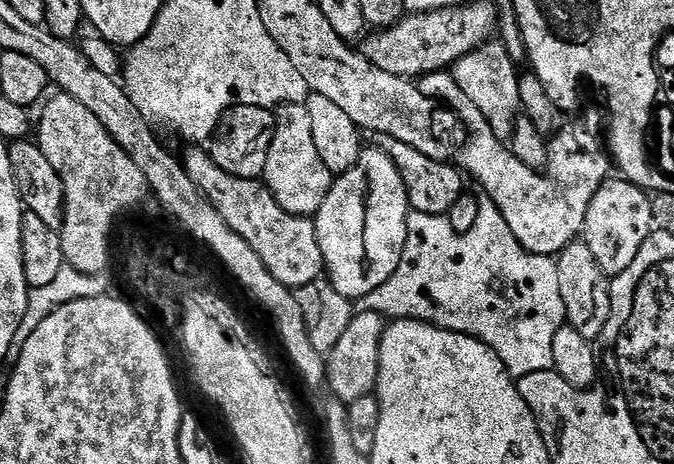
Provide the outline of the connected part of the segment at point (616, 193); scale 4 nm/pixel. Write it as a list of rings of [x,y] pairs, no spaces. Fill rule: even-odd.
[[[623,178],[605,179],[600,189],[594,194],[590,206],[586,210],[586,222],[582,239],[590,246],[590,254],[594,254],[594,262],[604,271],[604,275],[615,278],[638,258],[638,250],[642,250],[642,242],[654,231],[652,223],[652,201],[645,189]]]

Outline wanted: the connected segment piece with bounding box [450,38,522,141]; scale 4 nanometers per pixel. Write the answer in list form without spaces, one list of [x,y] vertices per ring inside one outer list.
[[[489,39],[487,44],[482,44],[474,51],[466,54],[451,69],[452,77],[458,82],[462,94],[470,97],[470,102],[482,110],[486,122],[494,130],[500,140],[507,141],[512,134],[512,122],[521,115],[520,107],[520,78],[518,65],[511,60],[507,48],[499,39]]]

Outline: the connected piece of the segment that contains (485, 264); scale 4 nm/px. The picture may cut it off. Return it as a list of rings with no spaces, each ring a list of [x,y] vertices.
[[[481,195],[479,202],[478,222],[474,222],[474,230],[469,232],[456,232],[447,216],[409,211],[406,246],[402,250],[398,270],[394,270],[394,274],[390,274],[378,290],[355,301],[355,311],[377,312],[392,320],[424,320],[427,324],[478,338],[490,346],[498,358],[502,358],[513,378],[553,371],[554,334],[558,334],[558,330],[566,324],[556,261],[551,256],[526,251],[518,238],[510,234],[506,218],[502,218],[498,206],[494,206],[490,197]]]

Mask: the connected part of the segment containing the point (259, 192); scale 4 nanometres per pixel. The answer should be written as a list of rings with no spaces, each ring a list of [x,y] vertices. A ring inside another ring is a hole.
[[[192,146],[189,148],[192,149],[185,156],[182,156],[186,174],[190,174],[194,186],[198,186],[198,190],[212,203],[214,210],[218,210],[218,214],[222,214],[226,226],[230,226],[230,230],[242,237],[250,246],[250,250],[254,250],[258,254],[258,258],[262,258],[266,270],[270,270],[270,274],[274,274],[274,278],[278,278],[278,282],[295,290],[321,279],[325,275],[322,246],[318,246],[315,219],[295,216],[282,210],[282,206],[278,206],[278,202],[274,202],[270,190],[265,188],[259,179],[247,180],[226,174],[213,162],[211,155],[205,149],[204,152],[200,149],[203,147]]]

